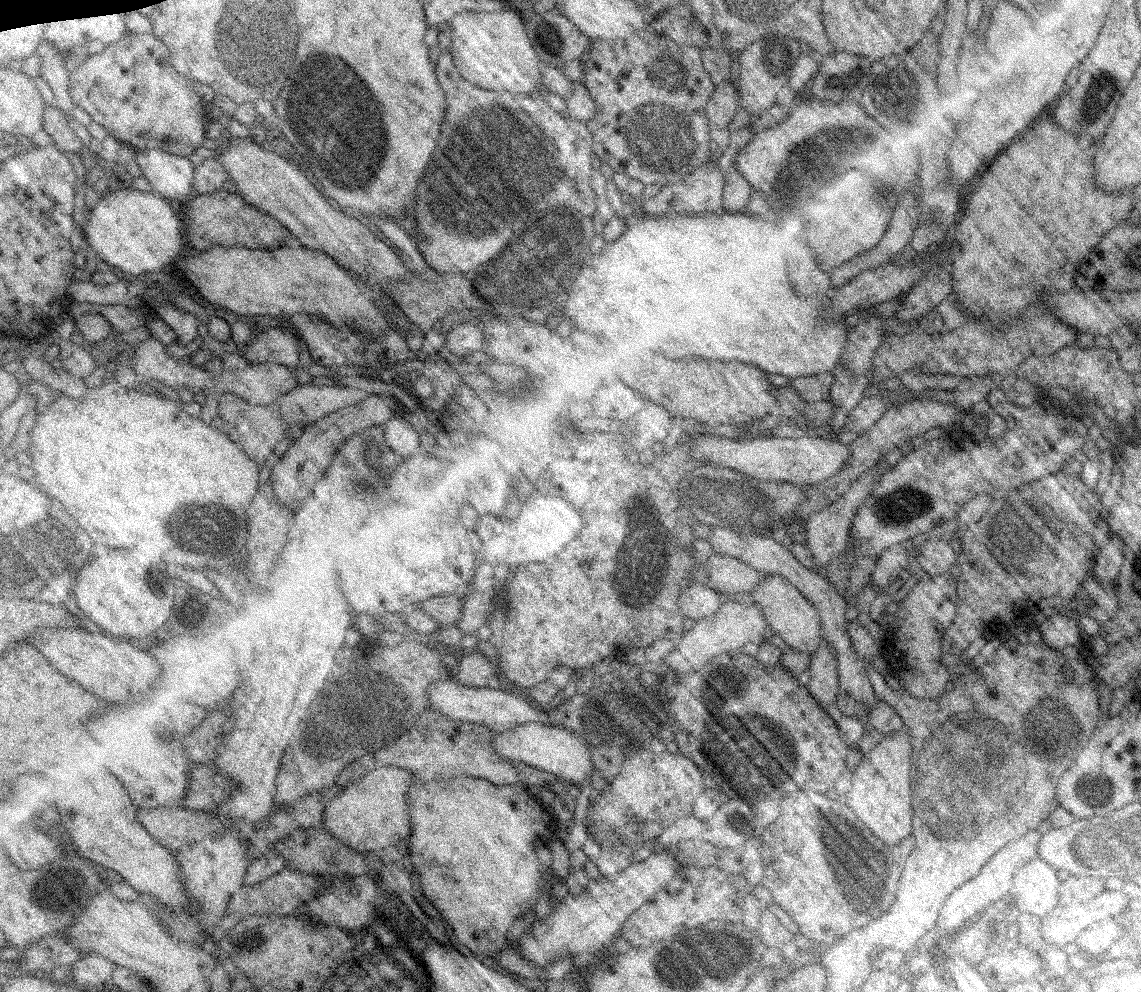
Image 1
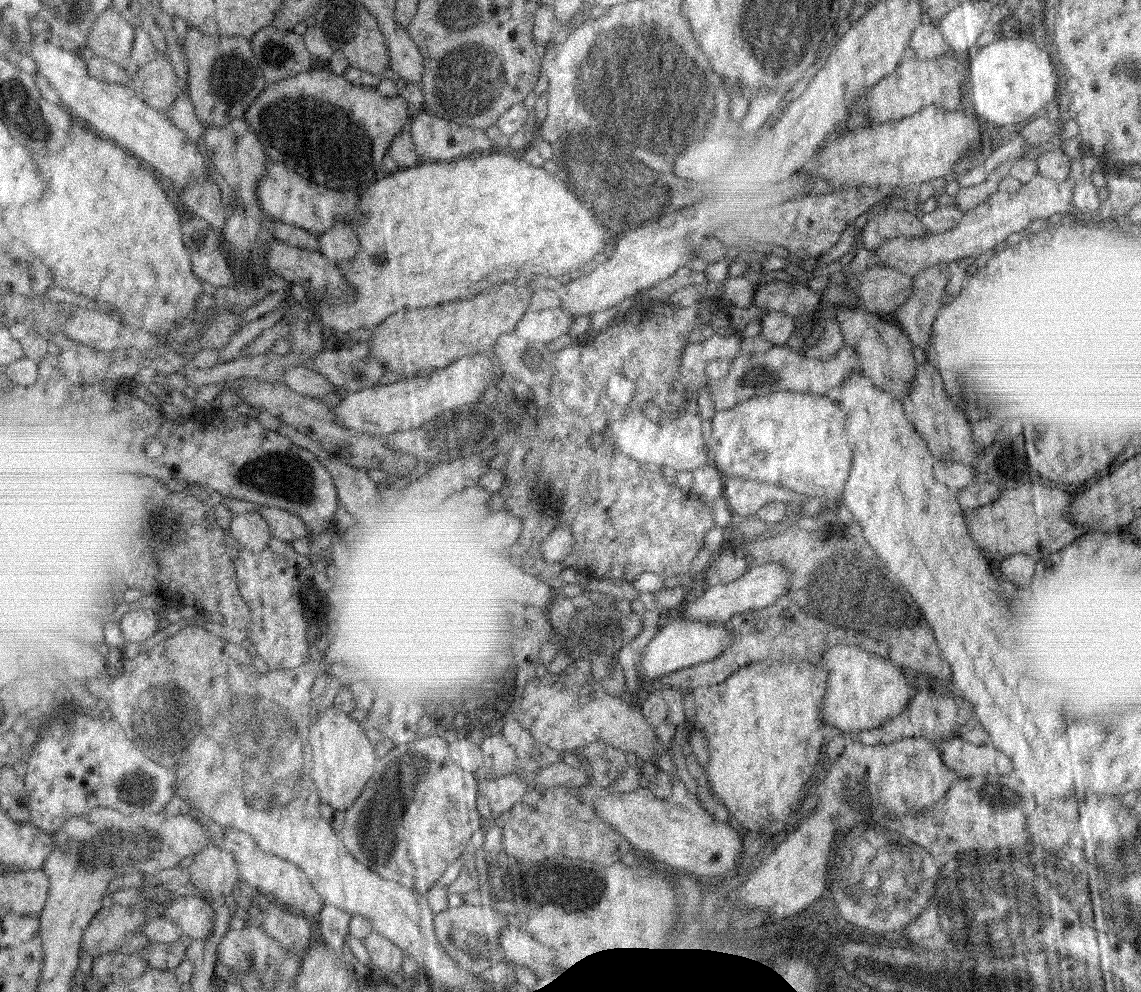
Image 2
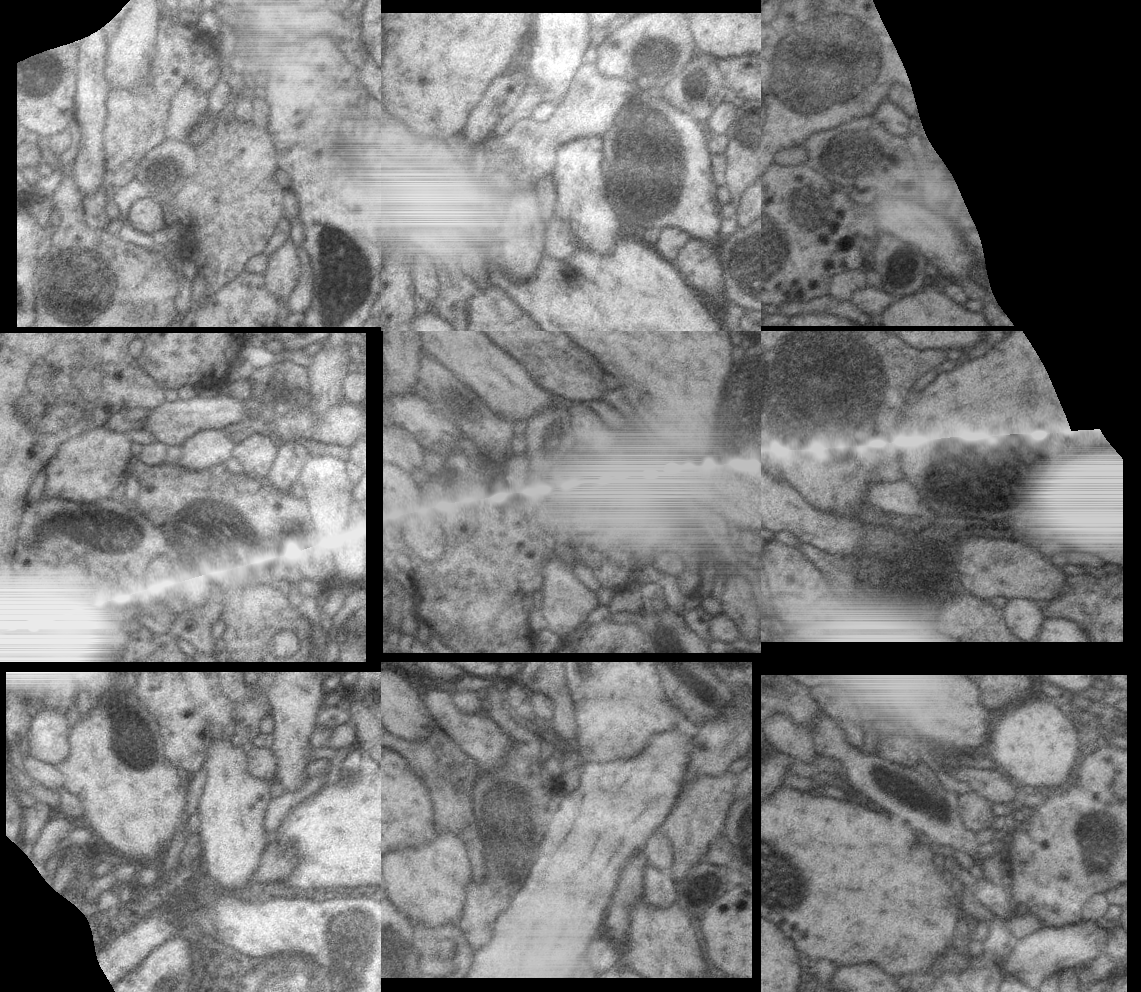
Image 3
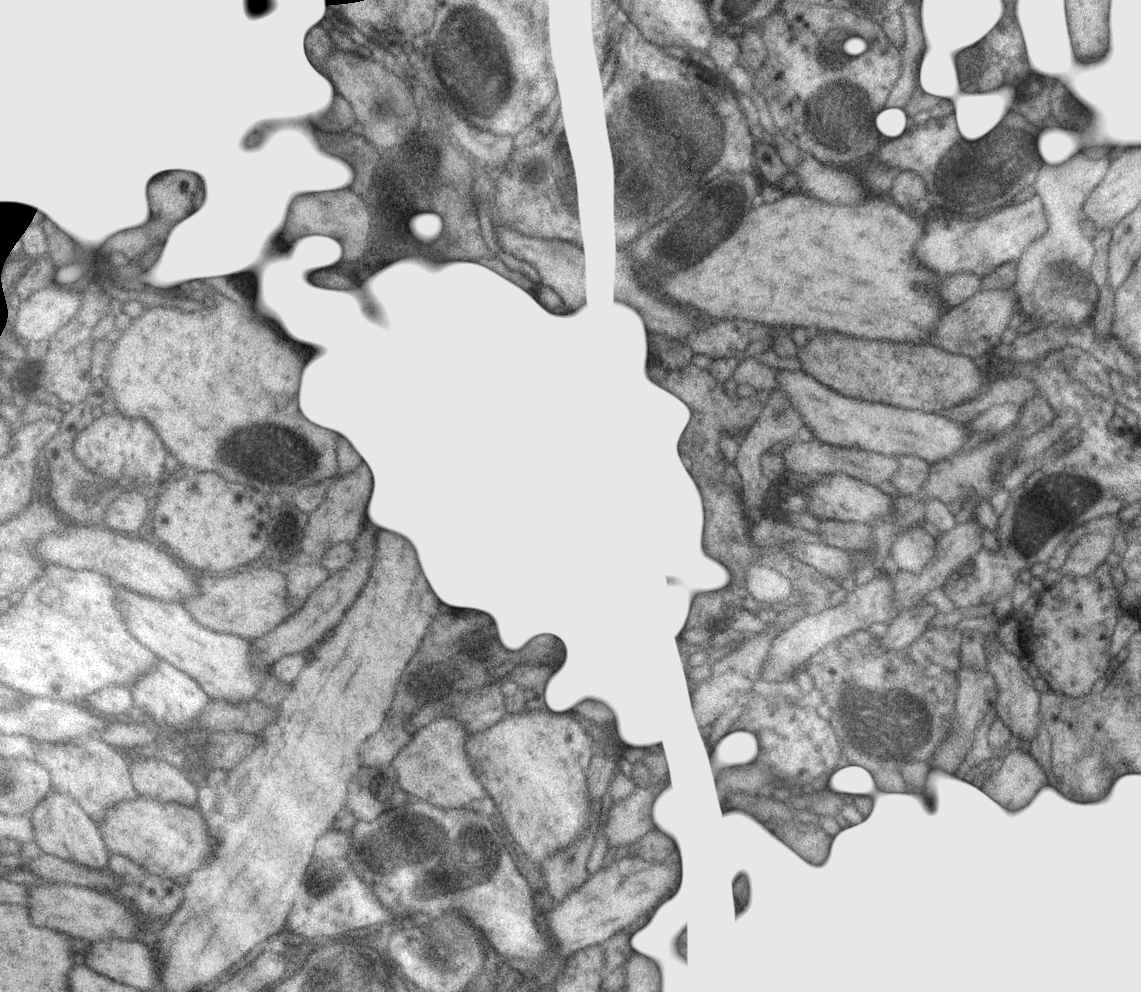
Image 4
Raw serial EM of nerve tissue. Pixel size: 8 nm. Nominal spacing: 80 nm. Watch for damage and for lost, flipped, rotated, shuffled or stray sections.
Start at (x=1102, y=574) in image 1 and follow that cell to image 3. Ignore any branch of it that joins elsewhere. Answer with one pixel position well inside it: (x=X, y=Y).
(x=188, y=105)

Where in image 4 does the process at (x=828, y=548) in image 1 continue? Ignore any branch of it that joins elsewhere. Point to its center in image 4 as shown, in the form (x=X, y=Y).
(x=955, y=548)

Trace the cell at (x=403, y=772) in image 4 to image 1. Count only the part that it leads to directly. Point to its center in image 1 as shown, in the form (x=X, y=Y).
(x=372, y=814)

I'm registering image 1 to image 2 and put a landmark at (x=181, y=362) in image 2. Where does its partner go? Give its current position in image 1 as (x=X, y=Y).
(x=976, y=380)

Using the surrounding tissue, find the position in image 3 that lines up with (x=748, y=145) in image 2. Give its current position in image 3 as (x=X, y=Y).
(x=841, y=502)

